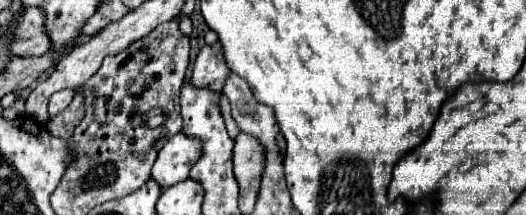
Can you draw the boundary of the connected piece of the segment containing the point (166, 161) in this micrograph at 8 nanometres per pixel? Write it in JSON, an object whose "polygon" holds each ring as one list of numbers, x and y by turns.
{"polygon":[[184,133,174,135,156,157,156,163,152,167,152,181,156,181,162,189,168,189,184,179,188,179,188,171,192,163,196,161,196,155,200,155,200,141,188,139]]}

